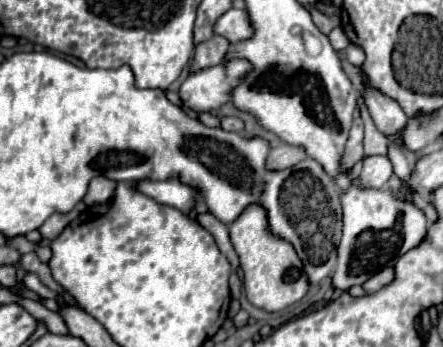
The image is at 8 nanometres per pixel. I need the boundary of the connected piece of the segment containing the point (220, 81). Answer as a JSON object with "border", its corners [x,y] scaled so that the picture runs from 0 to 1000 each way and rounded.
{"border":[[[519,173],[515,184],[497,184],[483,196],[465,196],[429,213],[402,259],[411,305],[442,329],[479,323],[510,300],[524,277],[524,254],[533,231],[560,207],[555,173]]]}

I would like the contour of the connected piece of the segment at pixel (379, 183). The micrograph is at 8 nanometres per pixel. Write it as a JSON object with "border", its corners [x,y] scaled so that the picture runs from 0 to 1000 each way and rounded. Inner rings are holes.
{"border":[[[831,450],[808,513],[813,542],[867,542],[885,507],[885,473],[876,450]]]}

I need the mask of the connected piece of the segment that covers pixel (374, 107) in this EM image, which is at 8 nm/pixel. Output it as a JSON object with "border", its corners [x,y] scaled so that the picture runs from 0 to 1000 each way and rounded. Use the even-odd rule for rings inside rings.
{"border":[[[813,196],[813,219],[817,219],[817,236],[822,236],[822,259],[813,271],[817,271],[822,305],[831,311],[835,340],[844,346],[849,369],[858,380],[867,380],[871,392],[885,392],[885,380],[903,380],[903,369],[912,369],[921,334],[907,323],[898,294],[885,288],[880,277],[871,277],[867,265],[858,265],[853,254],[835,248],[817,196]]]}

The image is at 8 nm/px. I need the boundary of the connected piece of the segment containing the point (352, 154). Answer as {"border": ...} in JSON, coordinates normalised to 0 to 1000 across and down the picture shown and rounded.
{"border":[[[813,340],[799,346],[799,363],[790,375],[790,403],[781,409],[777,444],[767,455],[767,490],[786,496],[795,490],[795,478],[822,455],[822,432],[817,432],[817,392],[822,392],[822,357]]]}

